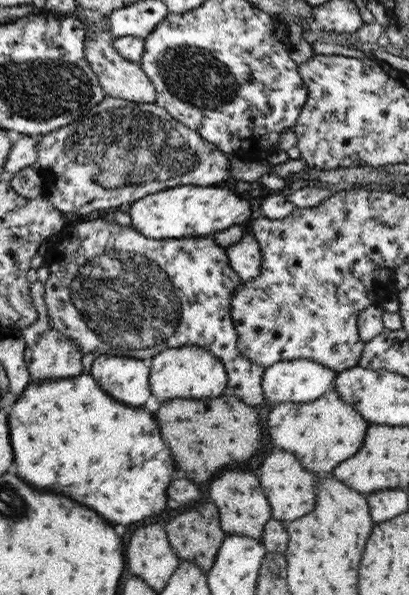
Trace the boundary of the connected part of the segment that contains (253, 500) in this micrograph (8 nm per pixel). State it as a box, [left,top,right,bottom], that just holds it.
[206,467,271,541]

